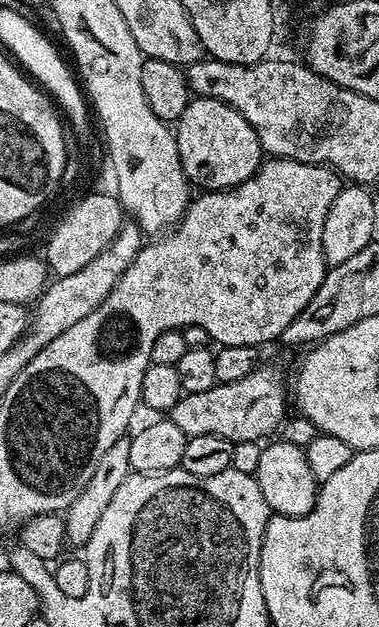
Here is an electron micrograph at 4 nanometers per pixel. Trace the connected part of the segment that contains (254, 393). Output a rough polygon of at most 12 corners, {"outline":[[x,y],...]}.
{"outline":[[267,364],[182,393],[170,420],[189,438],[275,435],[286,378]]}

